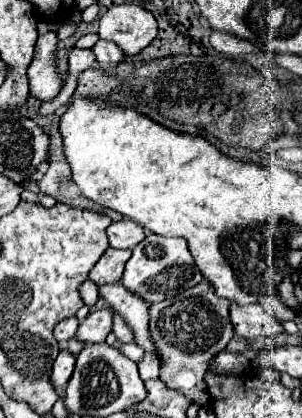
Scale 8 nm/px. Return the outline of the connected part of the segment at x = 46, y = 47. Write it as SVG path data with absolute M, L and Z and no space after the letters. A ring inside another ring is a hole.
M53 31L39 36L36 41L36 52L28 68L28 78L30 78L30 94L34 94L38 100L54 100L60 92L60 74L56 72L54 64L56 44L58 38Z

